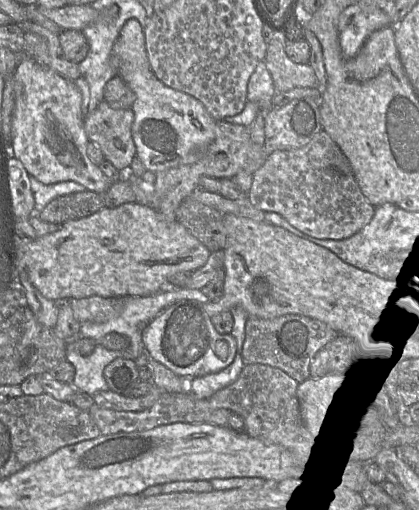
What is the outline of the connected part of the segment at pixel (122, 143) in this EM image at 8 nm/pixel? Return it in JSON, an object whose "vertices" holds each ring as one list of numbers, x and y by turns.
{"vertices":[[103,100,85,119,85,132,89,141,103,152,122,173,127,173,136,156,132,135,134,112,129,109,114,109]]}

